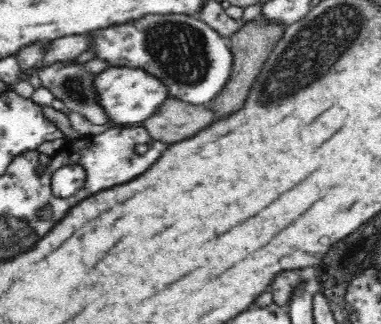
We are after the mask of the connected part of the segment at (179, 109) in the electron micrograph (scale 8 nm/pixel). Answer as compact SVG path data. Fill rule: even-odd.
M164 99L160 108L144 120L144 128L154 140L180 142L196 136L200 130L214 124L214 114L205 105L192 106L178 99Z

